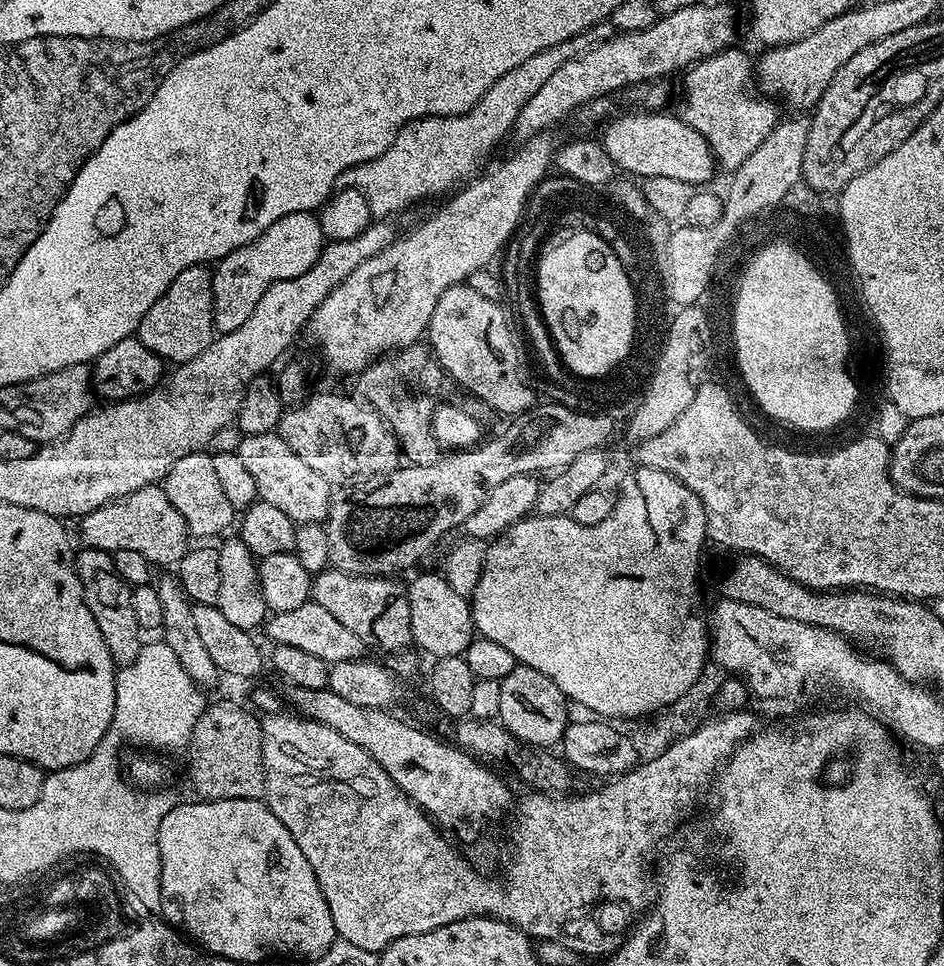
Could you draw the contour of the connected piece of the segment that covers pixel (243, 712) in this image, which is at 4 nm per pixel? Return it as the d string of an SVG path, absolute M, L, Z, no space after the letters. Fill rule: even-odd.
M220 700L217 704L209 703L205 707L203 714L198 718L198 723L194 726L194 734L191 742L188 743L186 755L188 755L188 776L192 779L192 788L197 792L201 801L205 800L258 800L263 801L266 796L267 775L264 770L264 759L262 758L262 736L260 730L261 717L255 711L243 708L240 704L235 704L232 700Z

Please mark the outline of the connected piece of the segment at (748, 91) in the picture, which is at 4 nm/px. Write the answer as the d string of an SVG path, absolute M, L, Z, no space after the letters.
M736 46L726 48L687 69L682 76L684 101L678 109L680 119L706 138L717 165L728 174L735 172L762 142L766 142L778 123L776 108L772 105L775 103L757 90L754 60L738 49Z

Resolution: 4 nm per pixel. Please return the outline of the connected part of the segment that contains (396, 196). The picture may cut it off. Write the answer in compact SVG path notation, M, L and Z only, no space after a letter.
M562 44L534 58L526 58L522 66L514 66L510 74L502 74L470 110L457 116L427 116L407 124L381 156L346 170L339 183L345 188L359 188L376 218L392 218L395 212L404 212L419 200L451 193L467 172L477 171L479 160L486 159L504 139L509 139L526 102L538 94L538 86L542 86L565 59L566 48Z

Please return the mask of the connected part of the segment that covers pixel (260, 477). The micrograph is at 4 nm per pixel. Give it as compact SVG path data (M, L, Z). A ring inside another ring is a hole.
M279 431L253 436L241 435L240 445L234 451L246 465L246 470L254 477L256 495L270 502L270 506L283 510L297 526L302 524L324 524L328 518L334 486L318 470L314 470L280 436Z

